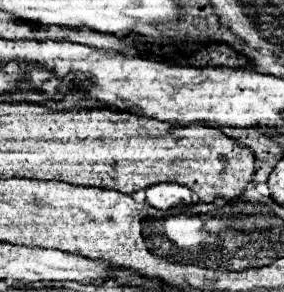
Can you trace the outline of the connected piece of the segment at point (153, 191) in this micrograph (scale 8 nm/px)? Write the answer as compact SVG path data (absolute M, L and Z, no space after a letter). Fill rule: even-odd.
M175 182L153 184L145 192L147 192L147 202L157 210L169 210L173 206L191 204L191 190L187 190L187 186L179 186Z

